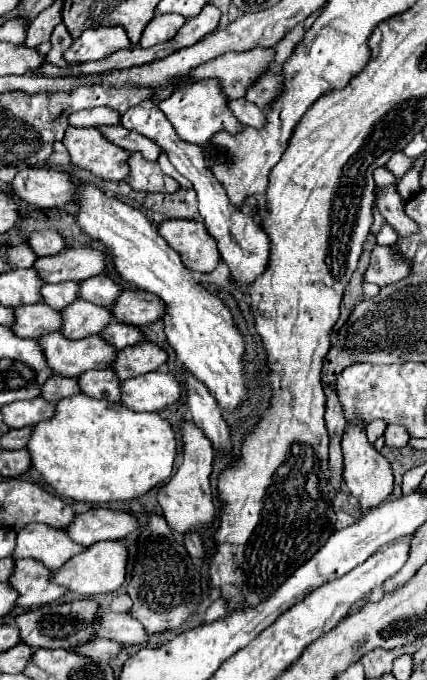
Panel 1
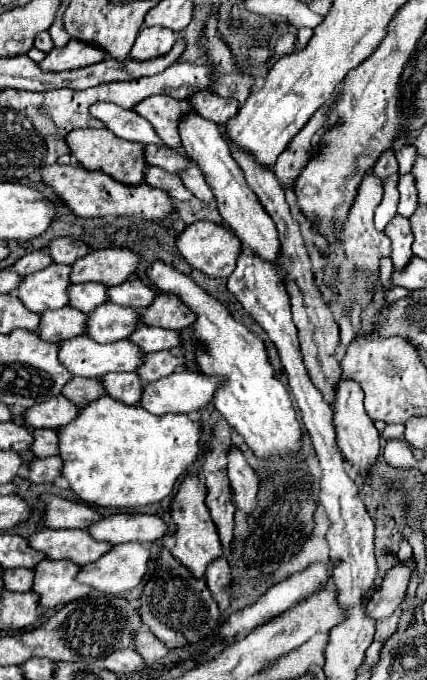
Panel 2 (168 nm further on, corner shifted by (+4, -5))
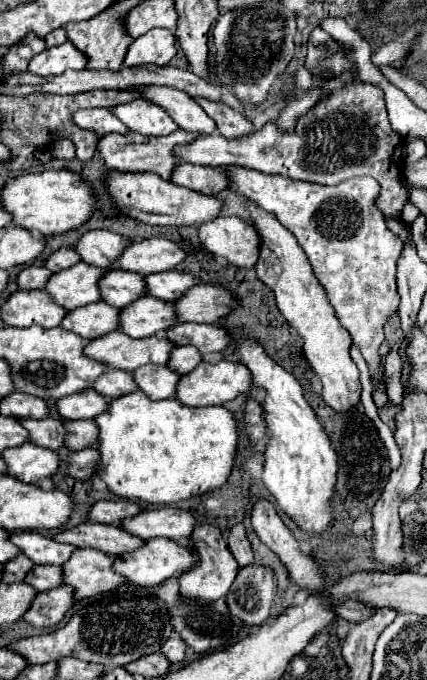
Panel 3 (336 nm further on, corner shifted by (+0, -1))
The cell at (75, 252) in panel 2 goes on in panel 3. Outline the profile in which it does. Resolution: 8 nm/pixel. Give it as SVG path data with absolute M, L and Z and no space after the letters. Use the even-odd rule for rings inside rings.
M97 229L97 231L85 233L77 241L75 249L85 263L91 263L91 265L97 265L97 267L109 271L113 267L113 263L121 257L121 253L125 251L127 245L129 245L127 237Z

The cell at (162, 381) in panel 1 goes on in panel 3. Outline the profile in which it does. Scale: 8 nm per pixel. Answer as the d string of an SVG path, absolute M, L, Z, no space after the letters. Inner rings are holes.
M221 359L219 363L201 363L193 373L185 375L185 381L181 381L181 389L177 389L177 399L185 405L193 407L207 407L207 405L223 405L227 401L233 401L241 395L249 395L253 389L253 377L251 371L243 363L235 363L229 359Z

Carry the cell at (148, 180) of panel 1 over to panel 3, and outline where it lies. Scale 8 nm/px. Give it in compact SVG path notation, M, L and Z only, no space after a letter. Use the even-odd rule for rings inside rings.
M191 163L177 165L177 173L173 173L171 181L175 185L187 187L199 193L209 193L209 195L217 195L229 189L229 183L231 183L223 167L203 167L203 165L191 165Z

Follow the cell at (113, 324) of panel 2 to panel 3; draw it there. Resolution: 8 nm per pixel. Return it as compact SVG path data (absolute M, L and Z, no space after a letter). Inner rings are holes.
M143 297L141 301L121 309L121 331L137 339L165 333L165 329L171 329L179 323L173 307L175 303L171 301Z

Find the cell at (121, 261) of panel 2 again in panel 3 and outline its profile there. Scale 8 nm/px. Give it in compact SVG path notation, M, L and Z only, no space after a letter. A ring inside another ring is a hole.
M145 239L131 243L125 253L119 257L117 265L113 269L125 269L141 275L161 273L175 269L179 263L183 263L187 253L169 239Z

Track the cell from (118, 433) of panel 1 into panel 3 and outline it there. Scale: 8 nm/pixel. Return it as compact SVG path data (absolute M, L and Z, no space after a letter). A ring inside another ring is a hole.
M137 391L113 399L109 411L95 417L95 421L101 431L97 445L101 451L101 465L97 469L97 477L101 477L115 495L147 501L151 505L171 505L219 489L231 475L237 455L239 429L235 413L225 407L189 407L175 397L153 401L145 397L143 391Z

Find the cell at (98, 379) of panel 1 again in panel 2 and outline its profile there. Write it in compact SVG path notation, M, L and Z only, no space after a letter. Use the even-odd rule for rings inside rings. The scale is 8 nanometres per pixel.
M107 373L99 379L105 393L125 405L137 405L141 395L141 379L137 373Z

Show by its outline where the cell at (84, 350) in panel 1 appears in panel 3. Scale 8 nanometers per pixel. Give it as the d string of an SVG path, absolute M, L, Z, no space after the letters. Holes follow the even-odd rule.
M113 331L105 337L93 339L85 347L85 355L93 357L95 361L105 361L107 365L115 369L135 371L137 367L143 367L147 363L169 363L171 349L175 347L173 341L167 337L143 337L133 339L125 335L123 331ZM117 359L137 359L137 361L117 361Z

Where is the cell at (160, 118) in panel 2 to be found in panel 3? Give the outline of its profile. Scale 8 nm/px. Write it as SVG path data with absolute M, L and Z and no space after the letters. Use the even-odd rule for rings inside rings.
M135 99L123 105L115 105L113 115L119 121L123 121L129 127L129 131L141 135L157 137L157 135L169 135L177 129L175 121L163 109L157 109L157 105L145 99Z

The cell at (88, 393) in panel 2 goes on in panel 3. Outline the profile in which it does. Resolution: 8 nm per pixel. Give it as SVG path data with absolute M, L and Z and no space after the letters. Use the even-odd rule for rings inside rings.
M109 369L109 373L105 373L105 377L99 377L93 383L93 389L97 389L103 397L117 399L117 397L123 397L127 393L137 391L137 383L129 371Z

